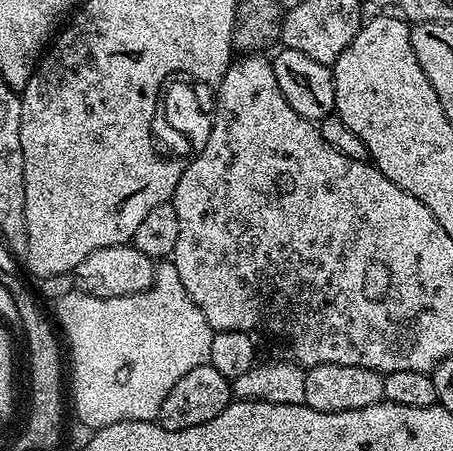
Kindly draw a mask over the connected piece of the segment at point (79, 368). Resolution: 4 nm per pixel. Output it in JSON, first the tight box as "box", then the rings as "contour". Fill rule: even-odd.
{"box":[54,259,214,431],"contour":[[[164,259],[156,265],[156,275],[146,291],[129,297],[91,297],[89,293],[77,291],[62,295],[54,309],[54,321],[62,334],[67,360],[72,360],[70,409],[76,412],[77,419],[88,431],[123,421],[156,421],[174,383],[178,383],[182,375],[194,371],[194,367],[208,364],[214,331],[210,323],[206,323],[206,315],[198,311],[194,299],[186,295],[186,287],[182,287],[182,279],[178,279],[178,271],[171,260]]]}

